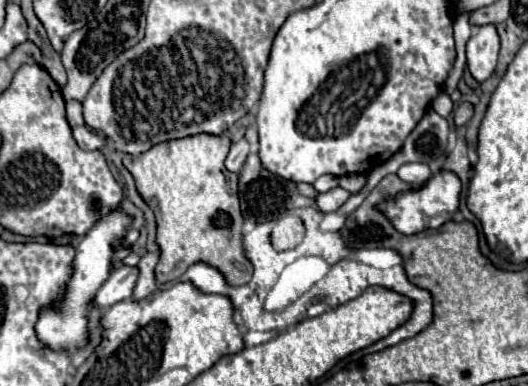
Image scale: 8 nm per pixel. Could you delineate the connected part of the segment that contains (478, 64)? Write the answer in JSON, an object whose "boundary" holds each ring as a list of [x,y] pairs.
{"boundary":[[[482,25],[478,31],[468,39],[466,43],[466,63],[468,71],[476,81],[486,81],[498,61],[498,49],[500,49],[500,37],[494,25]]]}

